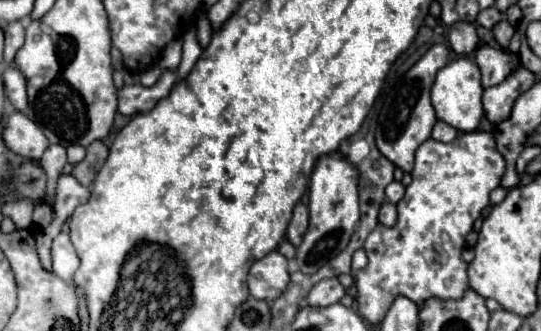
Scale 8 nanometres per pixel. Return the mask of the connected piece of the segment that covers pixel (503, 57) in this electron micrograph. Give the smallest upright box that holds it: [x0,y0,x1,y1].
[475,45,515,87]

